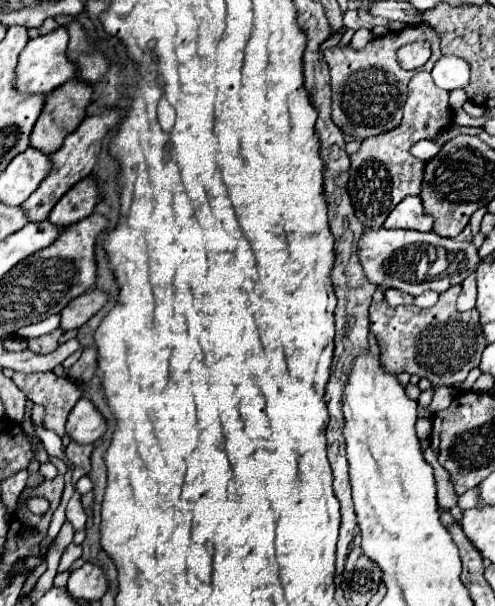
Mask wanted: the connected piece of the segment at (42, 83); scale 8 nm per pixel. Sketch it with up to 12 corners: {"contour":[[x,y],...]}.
{"contour":[[40,35],[20,53],[24,93],[50,93],[78,75],[68,35]]}

